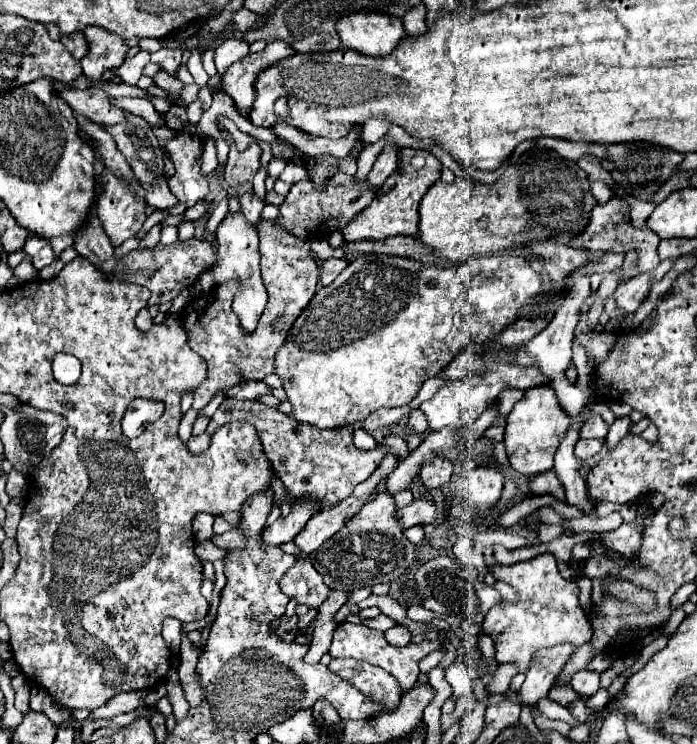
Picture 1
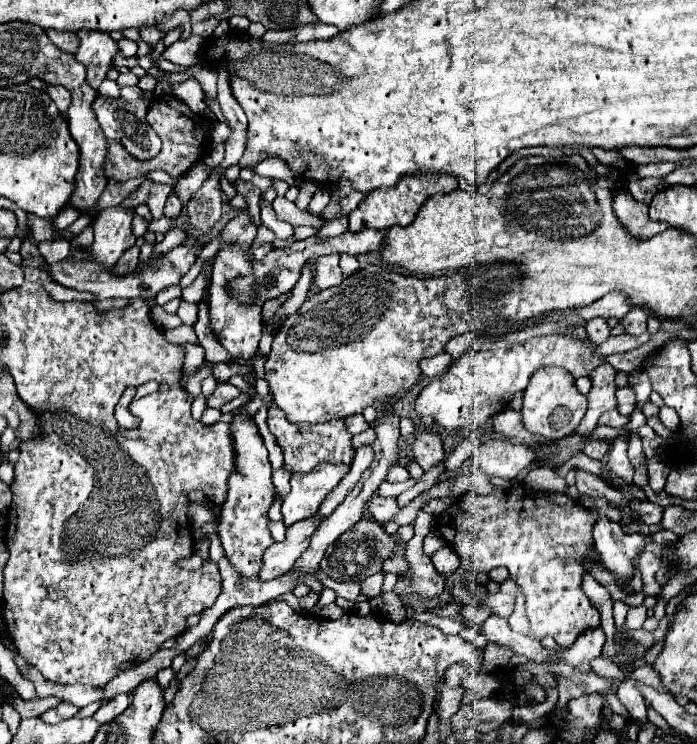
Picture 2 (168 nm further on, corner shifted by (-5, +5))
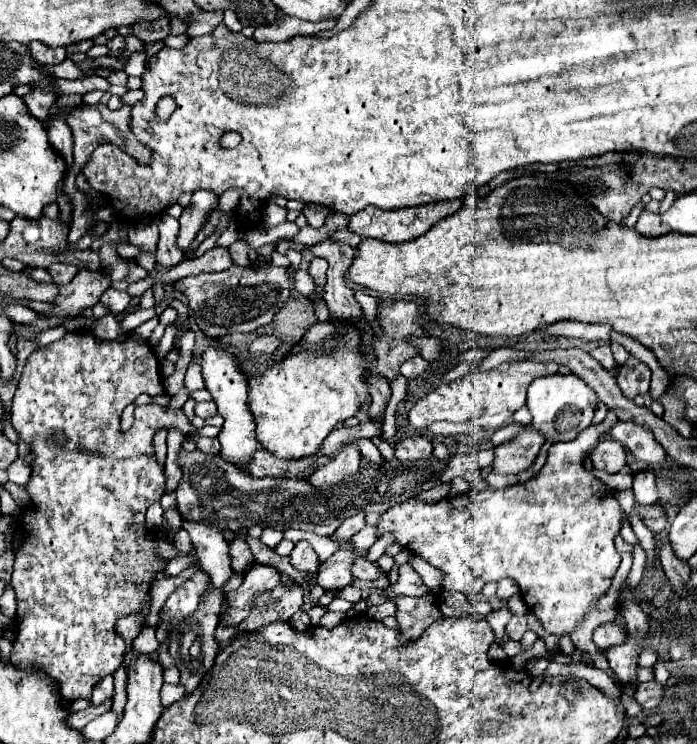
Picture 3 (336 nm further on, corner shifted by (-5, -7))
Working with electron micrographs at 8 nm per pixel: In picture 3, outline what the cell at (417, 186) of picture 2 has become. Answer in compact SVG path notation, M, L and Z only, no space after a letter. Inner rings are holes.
M444 200L440 204L424 204L424 206L416 206L416 208L400 208L400 210L388 210L388 212L368 206L350 218L348 230L356 232L362 238L374 238L374 240L382 240L382 242L408 242L408 240L414 240L414 238L422 236L424 232L428 232L442 218L452 216L460 206L462 206L462 200Z

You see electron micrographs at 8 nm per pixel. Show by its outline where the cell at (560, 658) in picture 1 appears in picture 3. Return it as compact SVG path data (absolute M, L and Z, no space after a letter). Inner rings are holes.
M606 622L596 628L596 646L598 650L606 650L610 646L624 642L624 626L618 622Z

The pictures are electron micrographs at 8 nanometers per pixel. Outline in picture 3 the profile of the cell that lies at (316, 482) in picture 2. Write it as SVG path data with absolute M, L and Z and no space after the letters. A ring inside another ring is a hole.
M352 444L340 448L340 452L334 454L332 462L328 462L326 466L318 468L310 482L316 486L316 488L324 488L324 486L332 486L340 480L344 480L346 476L350 474L356 474L358 472L358 466L360 466L360 450Z

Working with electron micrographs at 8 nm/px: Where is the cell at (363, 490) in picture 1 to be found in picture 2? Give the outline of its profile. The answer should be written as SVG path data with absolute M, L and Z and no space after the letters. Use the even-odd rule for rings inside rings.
M312 516L308 520L300 520L286 530L286 540L272 544L264 552L264 568L260 570L260 580L272 580L276 576L286 574L294 568L300 554L308 550L308 540L320 526L320 518Z

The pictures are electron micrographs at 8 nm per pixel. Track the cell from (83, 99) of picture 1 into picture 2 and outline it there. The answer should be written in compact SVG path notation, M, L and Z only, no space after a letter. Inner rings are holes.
M46 86L44 92L54 100L54 104L58 106L58 110L60 110L62 114L68 112L72 98L70 98L70 92L68 92L66 88L60 88L60 86Z

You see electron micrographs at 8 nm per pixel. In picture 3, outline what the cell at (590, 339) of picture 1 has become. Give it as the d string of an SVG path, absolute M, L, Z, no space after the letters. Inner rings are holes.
M530 360L520 362L504 362L490 372L470 372L460 380L454 380L448 386L438 386L434 392L424 396L408 414L410 426L416 430L424 430L432 422L466 422L466 420L480 420L484 428L500 428L510 424L514 412L526 404L526 390L534 378L556 374L558 364L536 364Z

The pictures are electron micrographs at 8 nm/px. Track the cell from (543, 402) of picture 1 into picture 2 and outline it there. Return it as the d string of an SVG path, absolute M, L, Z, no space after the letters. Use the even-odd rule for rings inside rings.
M542 368L540 372L532 374L530 384L524 390L524 406L520 410L522 424L530 434L556 442L578 428L580 420L586 414L586 404L586 396L580 394L574 386L574 376L570 376L564 368Z

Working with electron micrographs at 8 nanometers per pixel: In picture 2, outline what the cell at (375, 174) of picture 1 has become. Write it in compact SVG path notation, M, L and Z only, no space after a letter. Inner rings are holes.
M356 190L356 192L352 192L350 196L346 196L344 200L342 200L342 210L344 210L344 216L346 214L350 214L362 200L366 198L366 192L360 192L360 190Z

